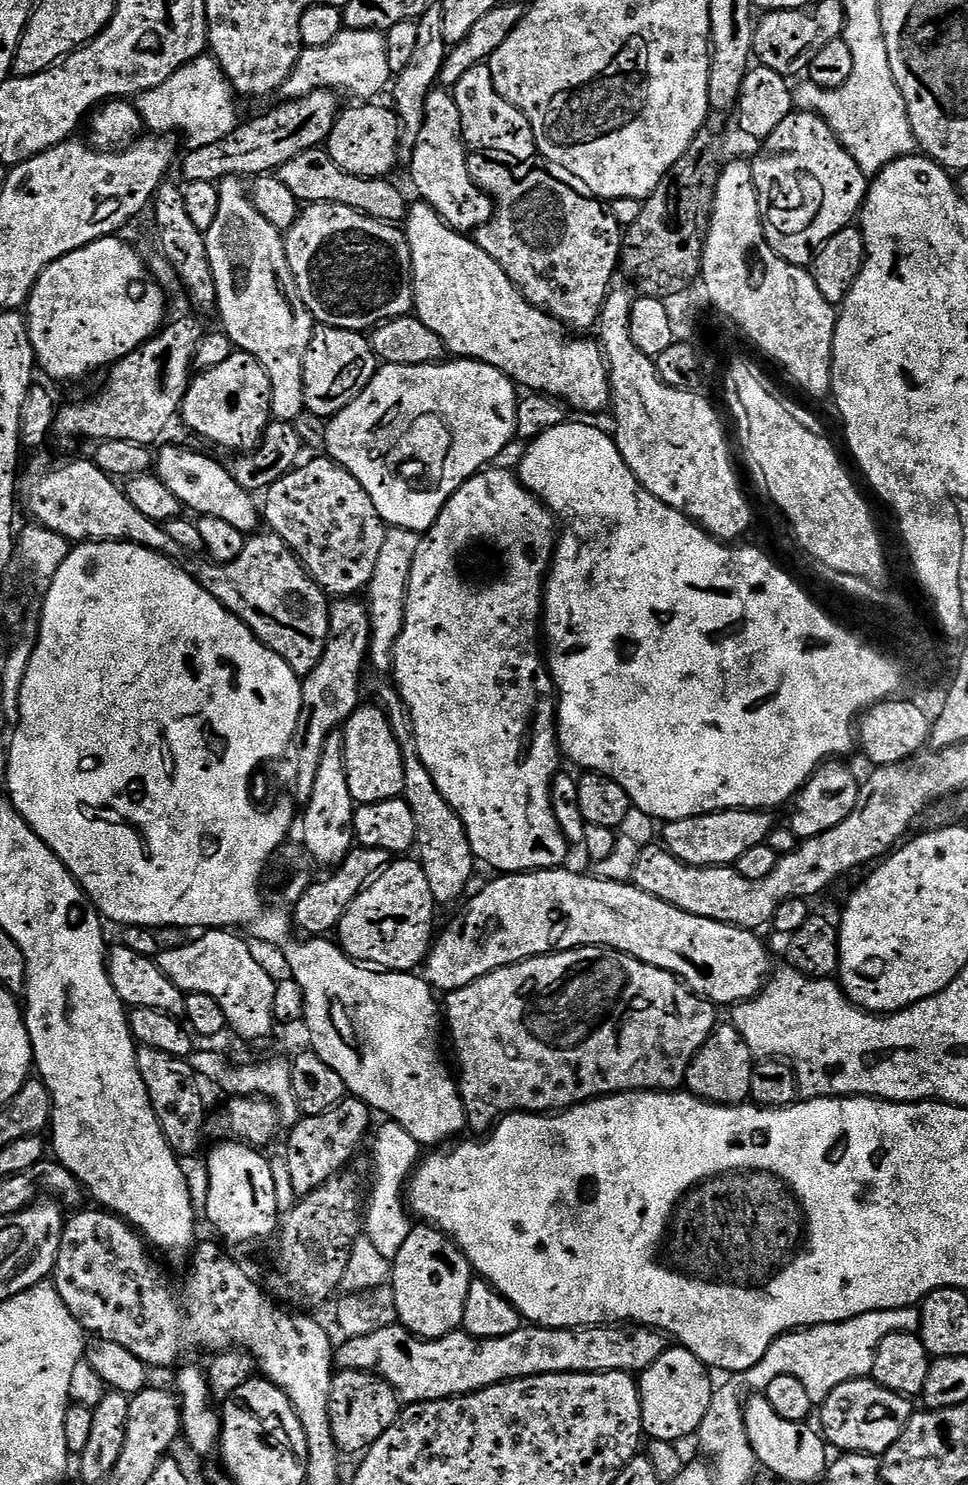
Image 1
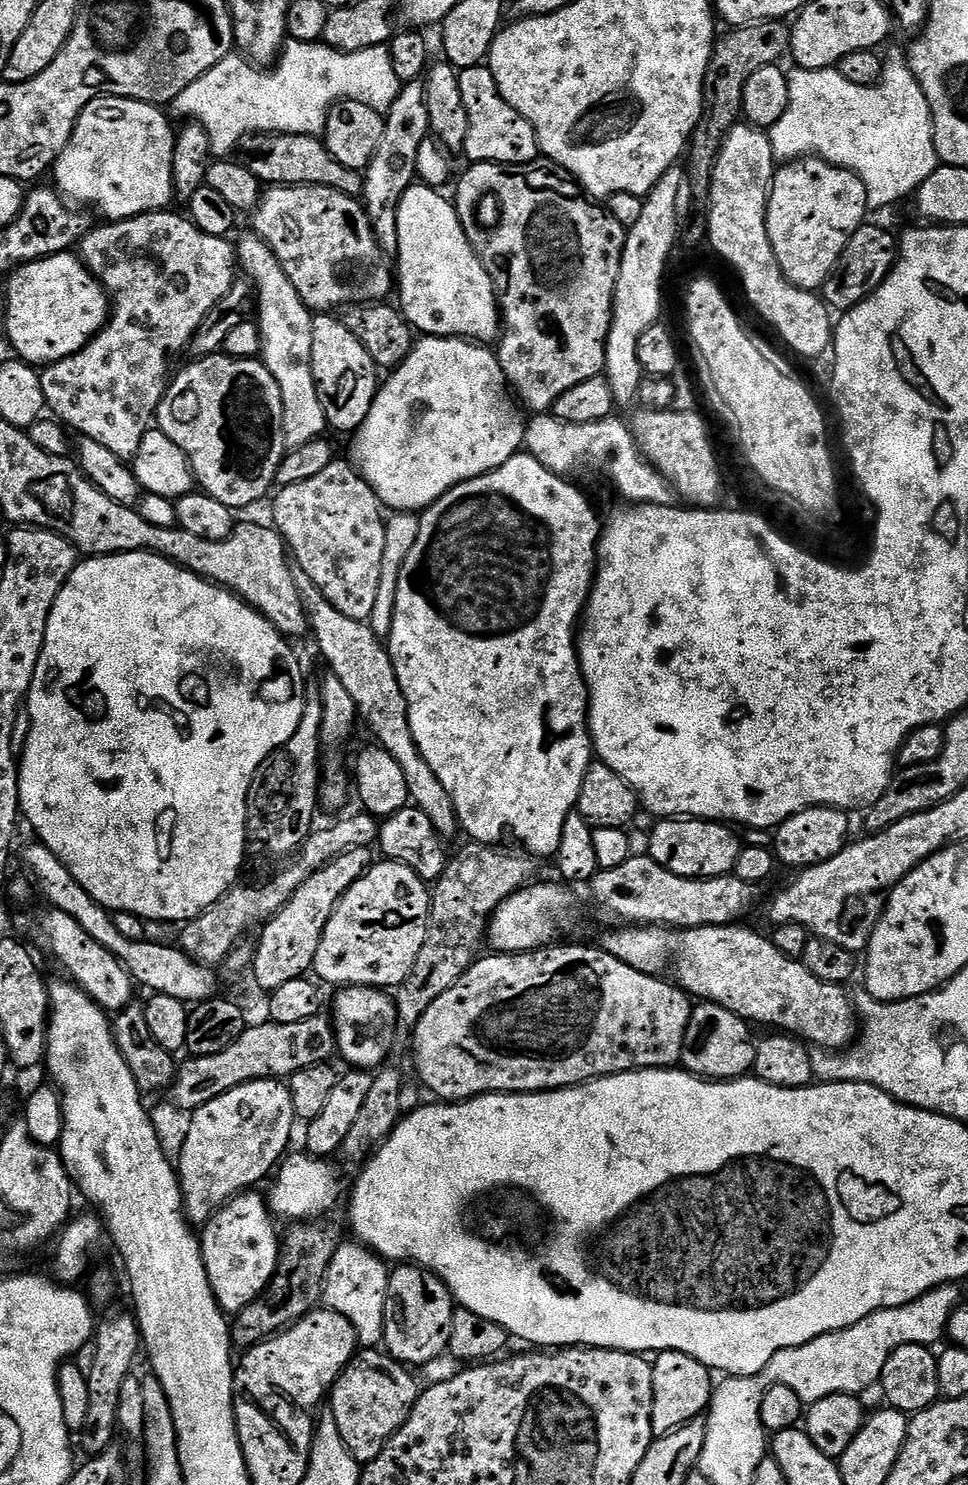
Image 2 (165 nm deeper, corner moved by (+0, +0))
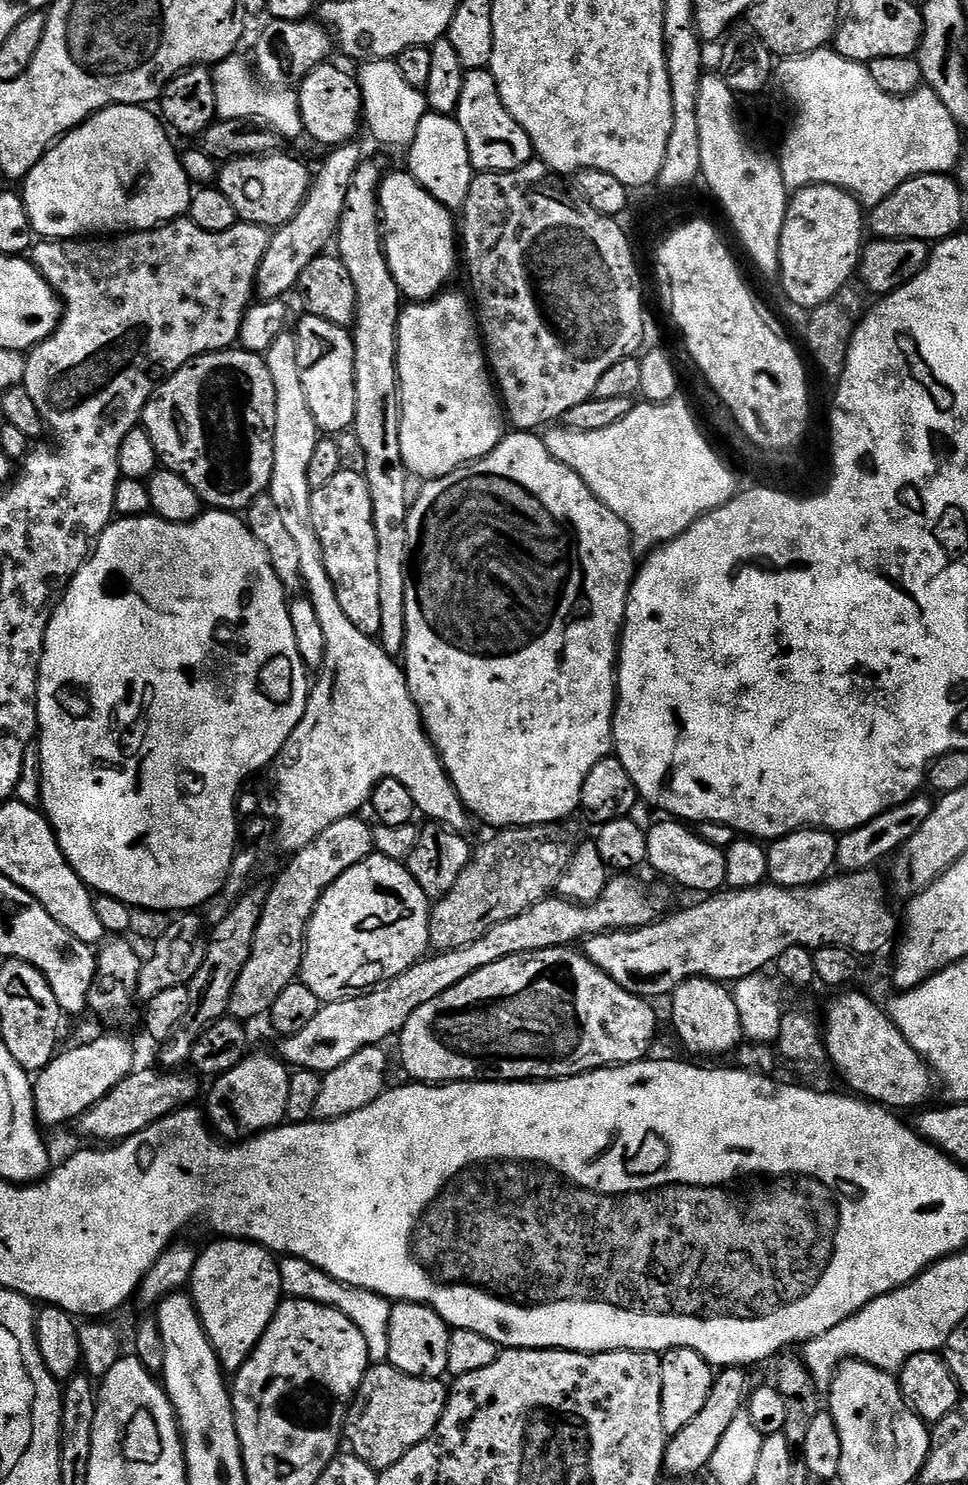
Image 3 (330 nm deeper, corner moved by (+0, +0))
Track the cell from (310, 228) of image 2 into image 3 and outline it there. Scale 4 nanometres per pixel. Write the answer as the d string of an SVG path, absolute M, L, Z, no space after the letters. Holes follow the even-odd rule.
M283 151L270 152L266 156L237 156L219 169L218 186L230 203L237 217L245 224L275 230L288 224L298 214L308 197L310 168L292 156L283 156Z

